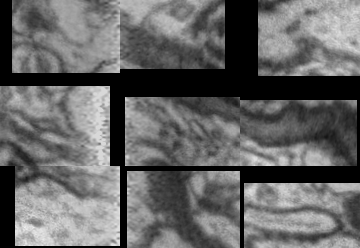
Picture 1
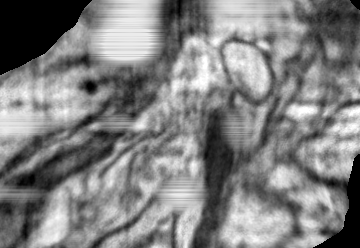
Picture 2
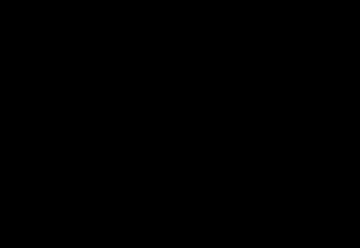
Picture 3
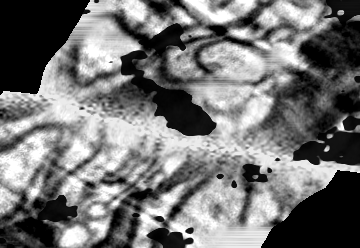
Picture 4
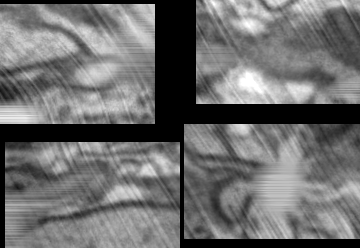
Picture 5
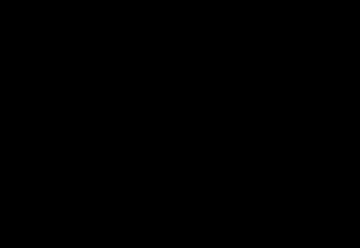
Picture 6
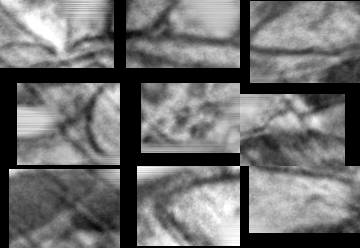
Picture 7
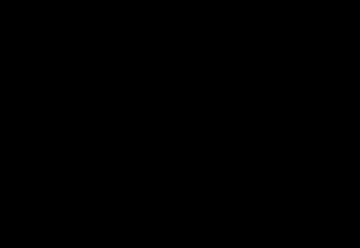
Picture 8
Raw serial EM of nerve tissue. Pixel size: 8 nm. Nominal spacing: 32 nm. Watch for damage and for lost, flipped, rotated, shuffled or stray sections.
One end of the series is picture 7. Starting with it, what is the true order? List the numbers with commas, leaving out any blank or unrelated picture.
7, 5, 4, 2, 1

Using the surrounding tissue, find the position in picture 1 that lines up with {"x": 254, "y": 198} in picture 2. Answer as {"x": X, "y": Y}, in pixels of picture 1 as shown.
{"x": 151, "y": 239}

